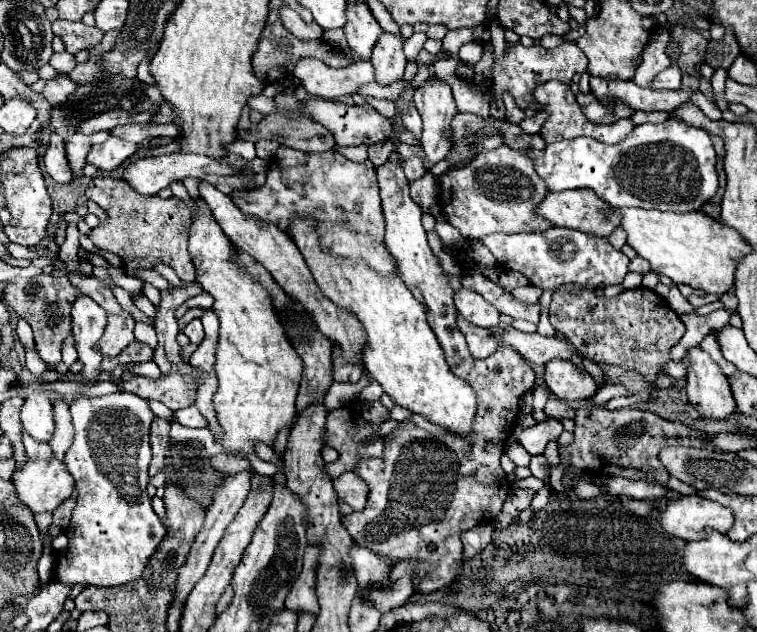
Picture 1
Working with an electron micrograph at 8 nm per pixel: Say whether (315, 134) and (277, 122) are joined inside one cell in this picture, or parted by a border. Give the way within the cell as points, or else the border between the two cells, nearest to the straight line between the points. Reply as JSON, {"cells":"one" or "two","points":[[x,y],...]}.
{"cells":"one","points":[[296,133]]}

